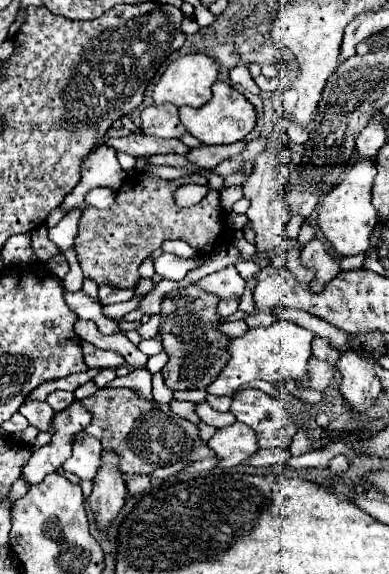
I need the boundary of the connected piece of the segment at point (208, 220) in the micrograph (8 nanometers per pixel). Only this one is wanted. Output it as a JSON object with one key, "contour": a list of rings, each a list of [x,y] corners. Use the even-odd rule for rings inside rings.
{"contour":[[[126,178],[116,194],[114,204],[108,210],[98,210],[94,206],[84,208],[78,222],[78,236],[74,242],[84,276],[92,278],[96,284],[108,284],[114,288],[136,288],[140,280],[138,266],[156,248],[160,248],[164,240],[182,238],[200,256],[210,256],[218,246],[228,242],[228,238],[220,238],[228,232],[224,222],[224,210],[220,206],[220,192],[208,190],[206,198],[198,206],[178,208],[172,194],[182,184],[206,186],[208,178]]]}

